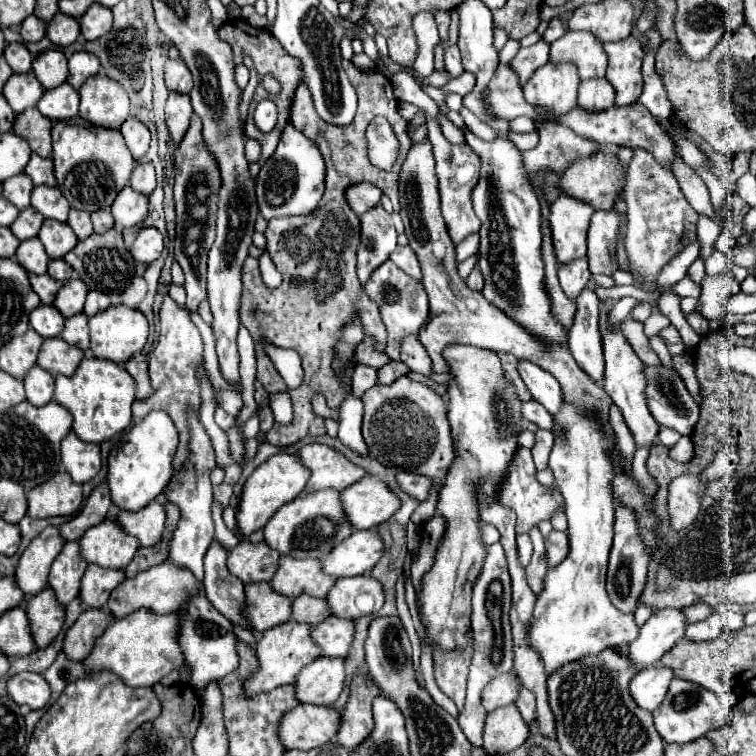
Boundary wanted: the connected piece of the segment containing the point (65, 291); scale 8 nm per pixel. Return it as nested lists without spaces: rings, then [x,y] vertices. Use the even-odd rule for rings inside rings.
[[[76,275],[72,279],[68,279],[64,283],[64,287],[58,291],[56,295],[56,309],[64,315],[64,317],[70,317],[70,315],[78,315],[82,313],[82,307],[84,307],[84,299],[86,299],[86,285],[82,283],[82,279],[78,279]]]

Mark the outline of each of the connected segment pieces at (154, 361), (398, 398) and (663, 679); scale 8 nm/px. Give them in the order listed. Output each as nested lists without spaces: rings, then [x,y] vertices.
[[[170,295],[164,297],[164,303],[160,307],[160,339],[156,349],[152,351],[148,363],[150,363],[150,383],[154,387],[154,395],[146,399],[146,403],[134,401],[132,405],[132,415],[134,419],[144,419],[148,411],[152,409],[162,409],[166,411],[180,433],[180,447],[176,455],[174,467],[178,469],[180,463],[188,459],[188,427],[186,427],[186,407],[192,405],[194,409],[200,407],[200,391],[198,391],[198,381],[194,377],[194,367],[196,363],[202,361],[202,337],[196,325],[190,319],[190,311],[182,305],[178,305]]]
[[[398,377],[392,385],[376,385],[370,391],[366,391],[362,395],[362,403],[362,435],[370,455],[386,467],[430,475],[436,481],[428,501],[422,501],[412,513],[412,523],[424,525],[436,515],[436,495],[454,461],[454,439],[448,425],[444,401],[426,385],[410,381],[408,377]]]
[[[650,665],[632,679],[630,693],[634,695],[634,701],[640,707],[654,711],[658,703],[662,703],[672,679],[674,679],[674,671],[670,671],[670,667]]]

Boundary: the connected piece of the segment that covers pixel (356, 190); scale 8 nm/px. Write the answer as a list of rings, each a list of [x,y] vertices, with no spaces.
[[[358,183],[358,185],[350,187],[346,199],[350,199],[350,207],[354,207],[354,211],[358,211],[358,215],[364,215],[364,213],[370,211],[372,207],[380,205],[382,195],[384,195],[382,189],[378,189],[376,185]]]

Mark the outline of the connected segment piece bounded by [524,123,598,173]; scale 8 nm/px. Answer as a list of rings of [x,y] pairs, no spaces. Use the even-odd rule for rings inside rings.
[[[542,123],[540,125],[540,143],[524,151],[524,167],[528,173],[538,169],[552,169],[552,171],[564,171],[570,163],[574,163],[582,155],[590,155],[598,149],[598,145],[588,143],[574,131],[568,131],[568,127],[562,127],[556,123]]]

